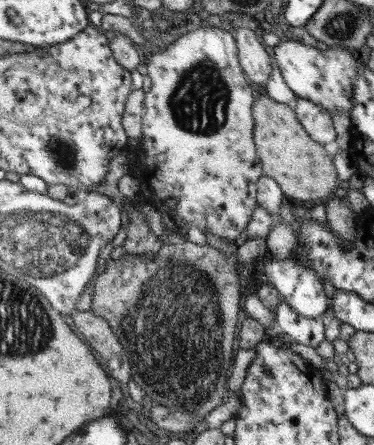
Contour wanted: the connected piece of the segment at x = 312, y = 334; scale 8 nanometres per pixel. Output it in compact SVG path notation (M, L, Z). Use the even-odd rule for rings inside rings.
M281 295L279 302L278 320L280 323L280 333L285 333L293 337L297 342L309 348L319 348L325 340L325 325L321 319L309 319L297 313Z

